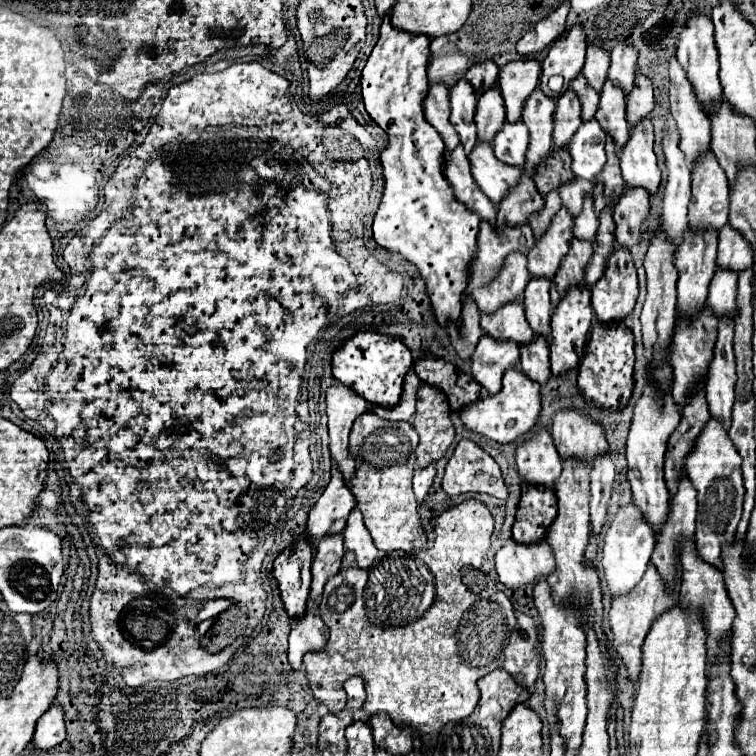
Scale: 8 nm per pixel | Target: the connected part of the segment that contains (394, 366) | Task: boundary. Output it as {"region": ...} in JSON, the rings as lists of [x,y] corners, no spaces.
{"region":[[[363,331],[347,339],[345,345],[333,353],[331,365],[333,377],[337,381],[341,381],[347,387],[353,387],[359,395],[363,395],[367,401],[375,405],[393,407],[399,403],[405,375],[413,367],[413,355],[399,337]]]}

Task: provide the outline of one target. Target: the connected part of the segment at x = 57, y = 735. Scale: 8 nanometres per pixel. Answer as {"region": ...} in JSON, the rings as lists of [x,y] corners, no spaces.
{"region":[[[53,705],[37,723],[33,735],[33,747],[49,751],[65,741],[65,713],[61,705]]]}

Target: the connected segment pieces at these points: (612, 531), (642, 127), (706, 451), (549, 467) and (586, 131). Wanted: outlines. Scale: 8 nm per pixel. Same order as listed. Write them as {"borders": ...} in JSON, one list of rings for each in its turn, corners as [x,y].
{"borders":[[[[629,501],[625,507],[619,507],[617,515],[613,517],[607,533],[605,533],[605,543],[603,543],[603,569],[605,569],[605,579],[607,585],[611,589],[611,595],[623,595],[627,591],[631,591],[633,585],[637,585],[647,569],[647,563],[651,559],[655,547],[655,533],[649,527],[645,515],[637,509],[637,505],[633,505],[633,501]]],[[[641,119],[631,127],[629,141],[619,151],[619,159],[627,187],[645,187],[651,195],[657,193],[661,171],[653,153],[653,125],[649,119]]],[[[709,417],[709,423],[703,427],[701,435],[697,435],[693,443],[693,451],[685,459],[685,469],[689,479],[697,489],[697,529],[695,541],[699,557],[707,563],[723,569],[721,561],[721,547],[723,543],[733,541],[737,523],[741,519],[741,505],[743,505],[743,477],[741,477],[741,455],[733,441],[727,435],[727,429],[721,419]]],[[[541,429],[531,439],[523,441],[515,451],[515,461],[521,479],[529,485],[553,489],[557,475],[561,475],[561,457],[547,429]]],[[[597,119],[585,121],[577,133],[571,137],[567,149],[573,159],[571,169],[577,177],[593,181],[597,171],[605,165],[605,131],[597,123]]]]}

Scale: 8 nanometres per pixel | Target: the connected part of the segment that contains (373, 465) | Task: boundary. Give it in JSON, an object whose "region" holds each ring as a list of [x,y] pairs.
{"region":[[[365,413],[353,423],[349,453],[355,459],[355,477],[349,481],[349,489],[357,499],[375,547],[381,551],[417,551],[427,543],[411,489],[417,443],[417,431],[405,421],[385,421],[375,413]]]}

